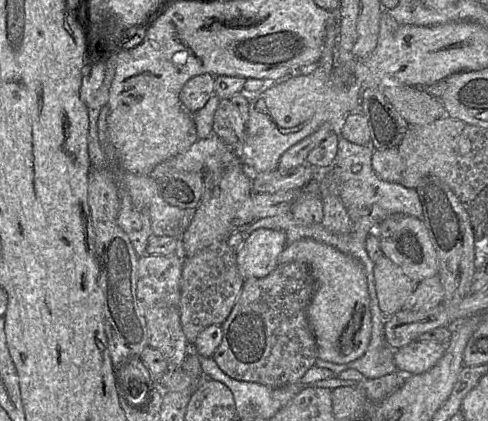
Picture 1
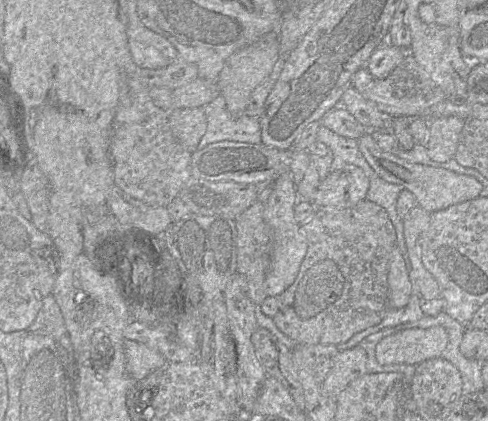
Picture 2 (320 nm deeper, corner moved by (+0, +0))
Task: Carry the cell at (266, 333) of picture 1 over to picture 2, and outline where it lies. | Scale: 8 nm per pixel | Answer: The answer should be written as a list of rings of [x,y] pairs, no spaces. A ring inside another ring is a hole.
[[[363,200],[343,209],[320,209],[300,226],[308,249],[299,273],[283,293],[256,306],[257,329],[267,329],[286,347],[298,344],[344,344],[355,334],[376,326],[387,311],[387,271],[395,230],[382,205]]]

